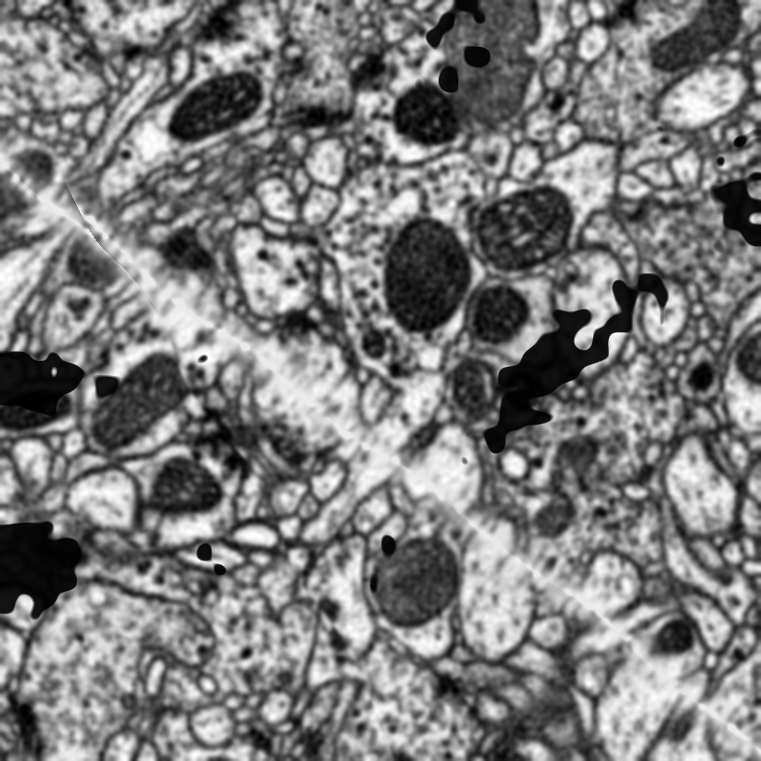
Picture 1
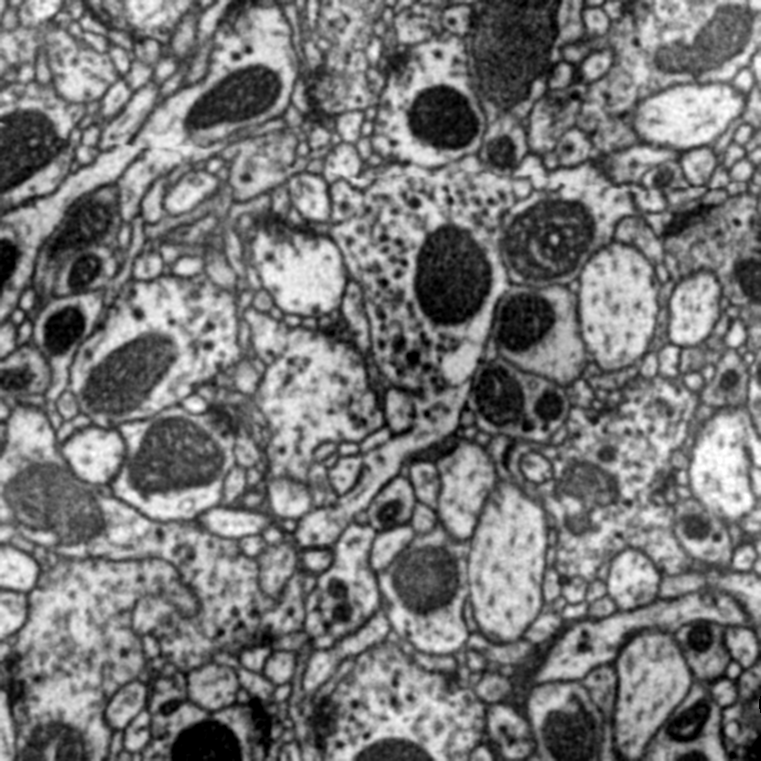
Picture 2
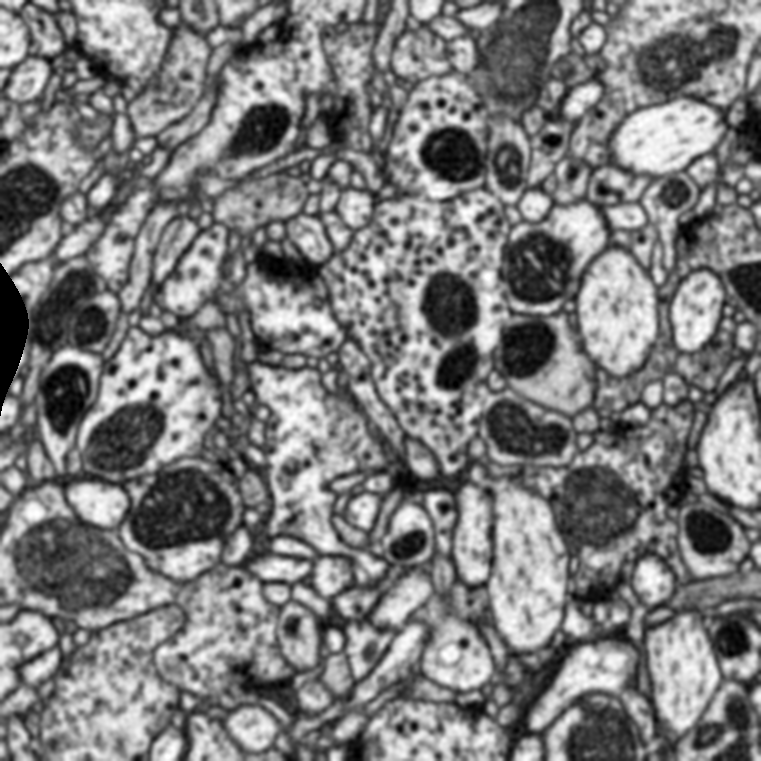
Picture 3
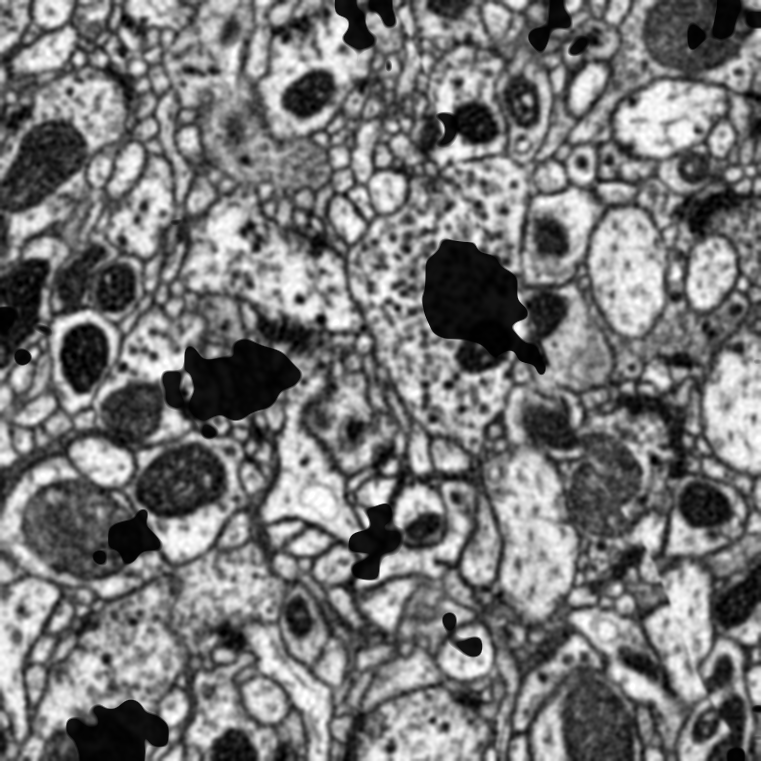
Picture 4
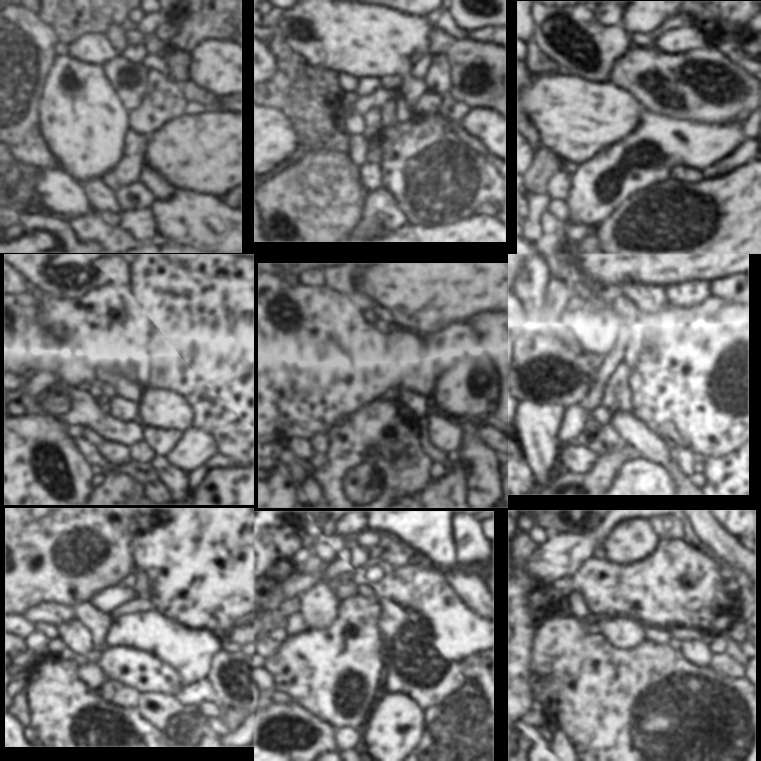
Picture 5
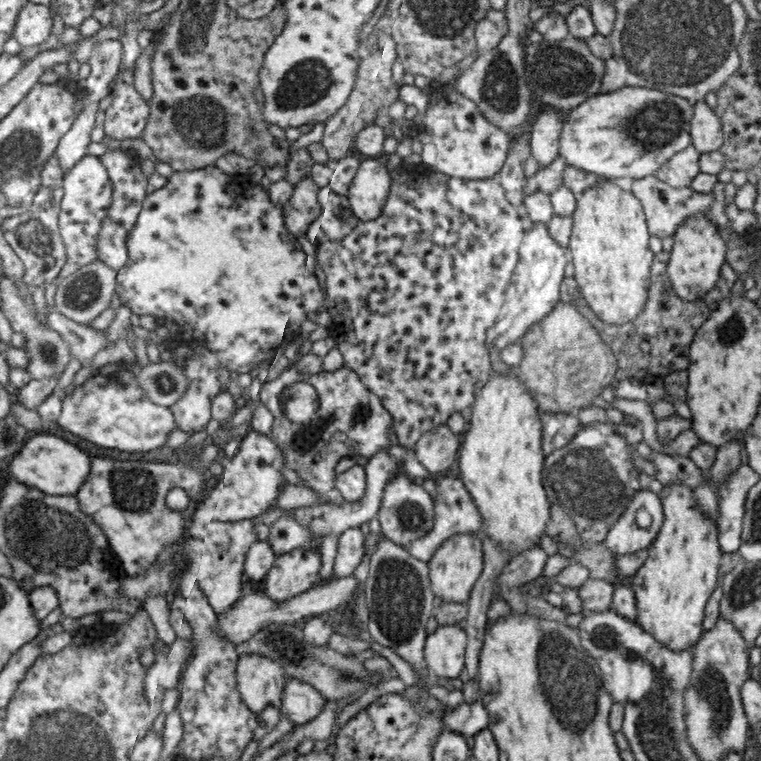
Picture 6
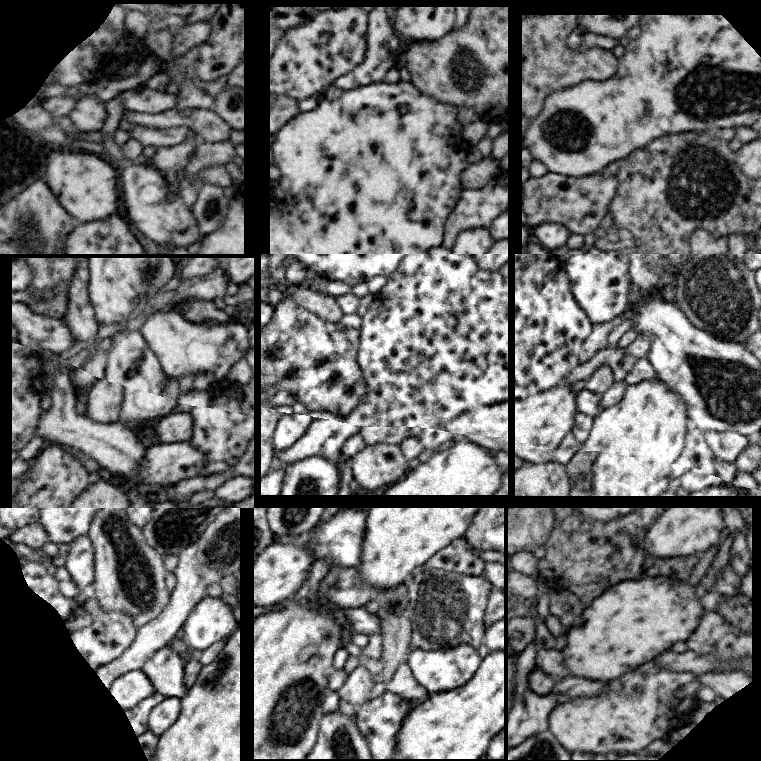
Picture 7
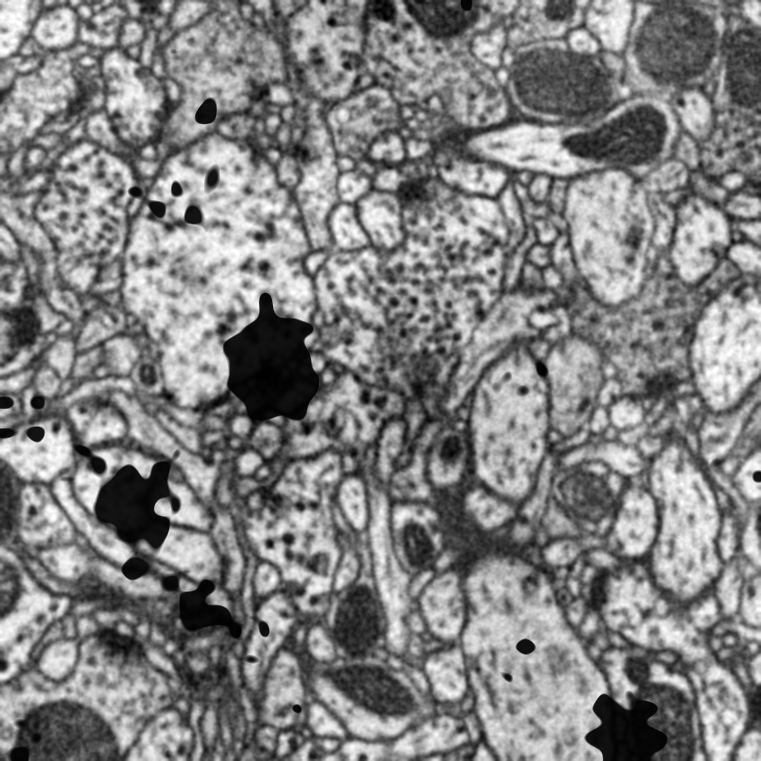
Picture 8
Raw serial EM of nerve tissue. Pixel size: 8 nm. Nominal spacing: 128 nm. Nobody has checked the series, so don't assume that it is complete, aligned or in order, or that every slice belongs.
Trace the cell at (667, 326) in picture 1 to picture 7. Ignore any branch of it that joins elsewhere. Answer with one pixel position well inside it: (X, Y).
(690, 526)

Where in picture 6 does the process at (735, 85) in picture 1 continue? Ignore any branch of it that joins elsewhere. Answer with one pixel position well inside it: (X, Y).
(630, 132)

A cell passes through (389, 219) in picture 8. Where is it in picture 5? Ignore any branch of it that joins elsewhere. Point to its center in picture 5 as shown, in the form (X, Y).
(158, 408)

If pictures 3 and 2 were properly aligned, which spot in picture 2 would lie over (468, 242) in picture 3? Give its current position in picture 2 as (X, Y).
(476, 213)

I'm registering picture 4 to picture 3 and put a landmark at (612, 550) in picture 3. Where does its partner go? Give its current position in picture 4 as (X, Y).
(620, 545)

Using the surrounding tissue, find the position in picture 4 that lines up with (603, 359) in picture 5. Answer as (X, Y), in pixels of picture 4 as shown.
(440, 667)

